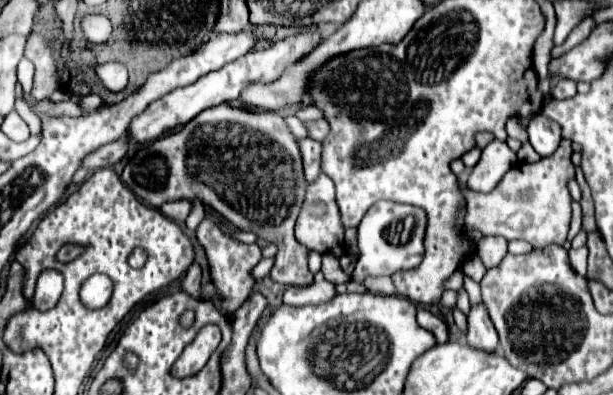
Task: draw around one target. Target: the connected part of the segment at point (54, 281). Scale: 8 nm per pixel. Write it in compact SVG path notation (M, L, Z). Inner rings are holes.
M43 270L37 278L37 290L33 298L33 306L39 308L53 308L63 292L63 274L59 270Z

